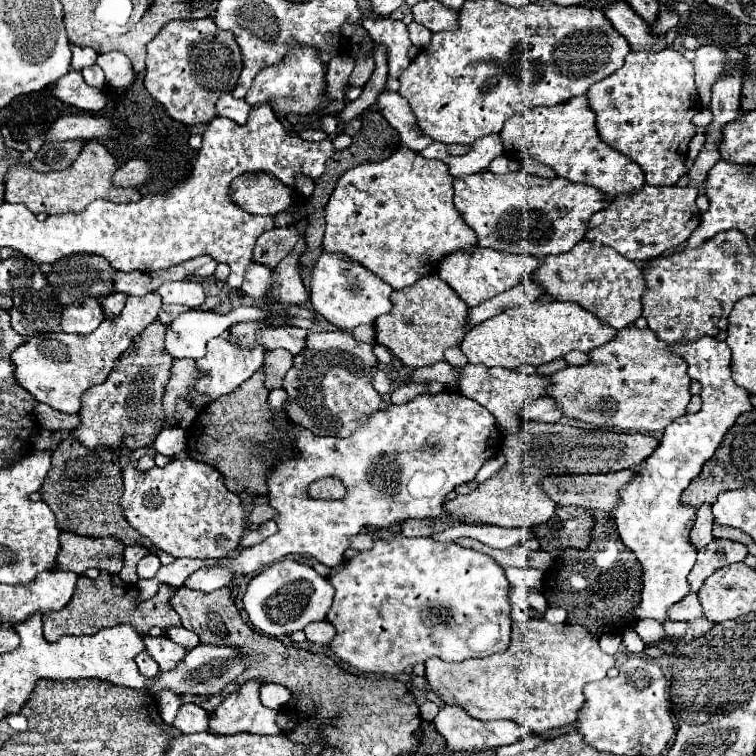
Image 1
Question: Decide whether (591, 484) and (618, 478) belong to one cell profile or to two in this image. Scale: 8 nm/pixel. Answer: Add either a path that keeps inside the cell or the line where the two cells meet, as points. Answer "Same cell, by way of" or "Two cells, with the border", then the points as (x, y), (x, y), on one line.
Same cell, by way of (610, 487)

